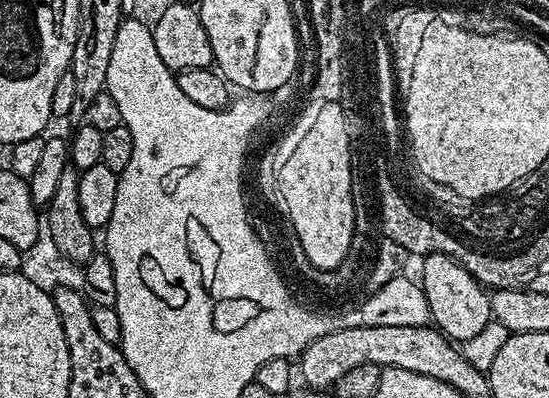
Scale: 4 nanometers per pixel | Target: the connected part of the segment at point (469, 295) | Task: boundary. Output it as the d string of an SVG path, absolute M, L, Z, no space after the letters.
M429 254L423 262L422 287L435 328L453 343L469 342L474 336L478 336L478 332L482 332L482 328L486 328L488 322L493 321L491 297L476 277L466 272L466 268L462 268L450 256Z

